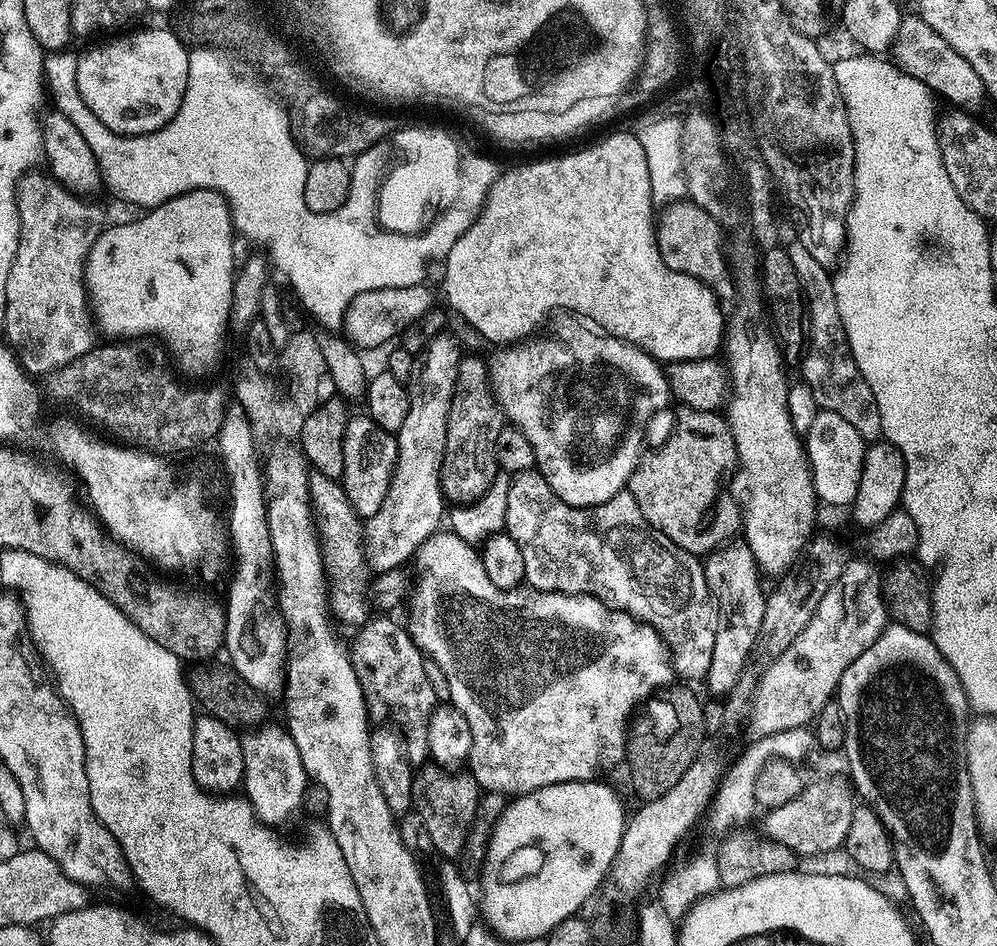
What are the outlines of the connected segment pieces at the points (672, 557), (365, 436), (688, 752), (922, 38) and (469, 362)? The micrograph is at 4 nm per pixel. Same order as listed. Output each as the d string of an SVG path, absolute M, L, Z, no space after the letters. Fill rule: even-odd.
M538 470L519 473L511 484L516 488L516 504L511 508L512 527L506 532L509 535L516 532L521 546L530 544L532 551L540 548L540 556L548 560L548 568L552 568L552 576L556 576L556 592L568 588L567 596L593 596L608 607L628 612L635 620L650 625L664 639L675 675L703 681L715 657L714 640L722 627L722 617L713 589L708 587L701 557L680 548L646 522L642 510L638 510L638 502L634 502L627 490L592 508L579 508L563 501Z
M353 415L344 431L344 493L350 506L361 518L370 517L385 501L387 488L391 484L391 476L395 472L396 459L399 457L397 437L377 424L371 415Z
M665 686L643 705L640 721L626 732L626 765L641 801L662 798L696 760L704 742L704 705L688 688Z
M919 14L905 15L900 27L890 41L890 56L901 72L923 80L933 93L945 96L956 104L962 104L972 96L972 88L981 87L978 74L966 58L962 58L946 43Z
M465 355L458 366L453 401L450 402L445 454L440 470L440 488L449 505L467 506L483 501L497 483L496 443L505 426L504 411L492 395L487 363L476 356Z

